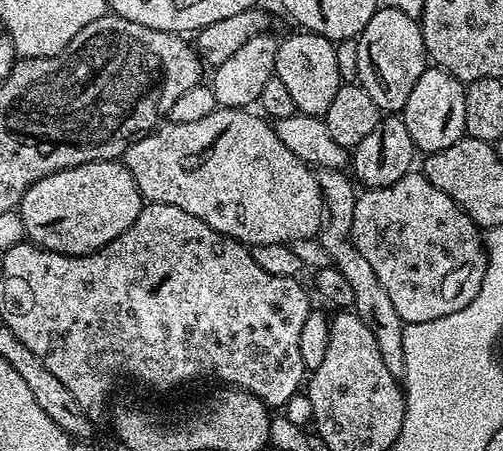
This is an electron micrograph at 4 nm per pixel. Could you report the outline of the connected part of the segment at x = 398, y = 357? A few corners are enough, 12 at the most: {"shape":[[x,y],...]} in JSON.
{"shape":[[345,170],[317,179],[327,217],[319,235],[355,291],[352,309],[379,356],[404,375],[403,332],[391,297],[351,239],[358,191]]}

